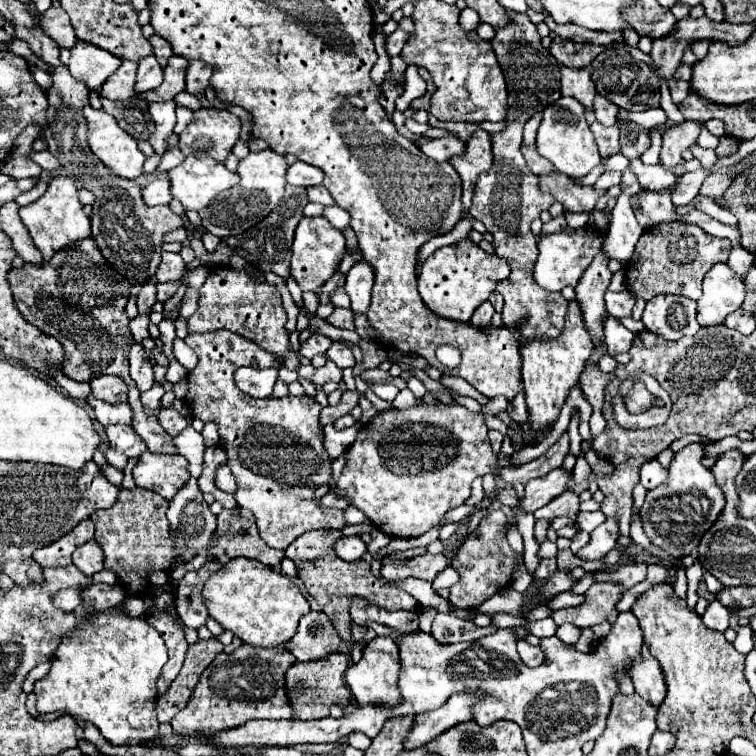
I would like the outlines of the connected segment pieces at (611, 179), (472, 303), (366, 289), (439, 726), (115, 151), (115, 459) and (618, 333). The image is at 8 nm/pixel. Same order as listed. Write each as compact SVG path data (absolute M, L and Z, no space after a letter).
M605 171L605 173L597 179L597 183L595 183L593 187L599 189L599 191L607 191L607 189L619 185L619 181L621 181L621 175L619 175L619 173L615 173L615 171Z
M461 239L453 245L437 249L421 267L419 295L423 303L437 315L455 321L469 321L473 311L487 301L497 283L509 277L509 263L503 257L485 253L471 239Z
M361 259L357 265L351 267L347 273L345 291L351 299L351 307L355 313L367 313L369 301L371 301L371 287L373 287L375 273L371 269L371 263Z
M457 693L439 709L417 715L415 727L411 727L411 733L407 735L407 745L403 745L403 749L405 751L417 749L419 745L425 745L427 741L435 739L447 729L463 721L469 721L473 703L475 703L475 693Z
M87 105L83 113L87 119L89 149L101 159L101 163L117 177L139 177L143 173L145 155L139 151L137 141L125 133L119 123L103 109L95 111Z
M105 449L105 459L107 459L113 467L117 467L119 471L123 471L125 465L127 465L127 457L121 455L121 453L117 453L117 451L113 451L113 449Z
M609 317L605 321L603 331L605 331L605 343L609 347L609 355L623 353L623 351L631 349L631 343L633 343L635 335L629 329L625 329L615 317Z

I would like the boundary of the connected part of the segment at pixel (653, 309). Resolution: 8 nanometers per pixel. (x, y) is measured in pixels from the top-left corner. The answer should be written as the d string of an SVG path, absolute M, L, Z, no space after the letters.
M657 295L645 305L641 321L647 331L663 337L665 341L677 341L699 331L695 313L697 303L687 297Z

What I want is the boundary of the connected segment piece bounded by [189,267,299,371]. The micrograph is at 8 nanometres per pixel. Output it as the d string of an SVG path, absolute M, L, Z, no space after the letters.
M213 267L205 285L199 289L197 311L189 317L191 333L207 333L226 329L251 339L255 345L269 353L285 355L285 367L297 369L299 357L289 349L289 335L285 331L287 313L281 305L281 293L269 283L255 281L251 273L233 267Z

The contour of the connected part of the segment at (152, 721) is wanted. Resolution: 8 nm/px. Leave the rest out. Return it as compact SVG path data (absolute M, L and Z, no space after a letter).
M123 607L91 613L73 637L61 637L49 673L35 681L39 713L59 709L93 723L113 745L137 745L159 733L155 681L167 663L167 647L145 617L129 617Z

